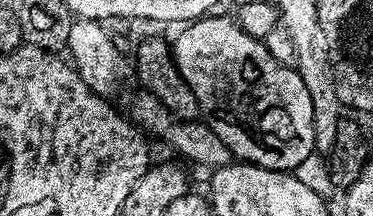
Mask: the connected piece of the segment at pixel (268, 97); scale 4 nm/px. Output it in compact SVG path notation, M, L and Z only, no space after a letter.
M202 16L186 25L185 30L174 41L171 46L173 61L177 63L177 71L181 74L181 78L188 84L189 90L195 96L197 101L197 109L204 116L208 125L214 128L222 128L226 126L229 130L237 130L238 134L247 142L241 148L240 157L245 160L252 159L254 166L266 166L268 170L280 170L282 172L293 172L297 165L314 153L313 145L313 105L311 104L311 96L307 96L307 84L303 84L301 75L296 69L285 65L280 57L276 58L271 51L265 47L266 43L259 38L252 38L243 32L241 26L238 26L232 17L229 18L213 18L214 16Z

